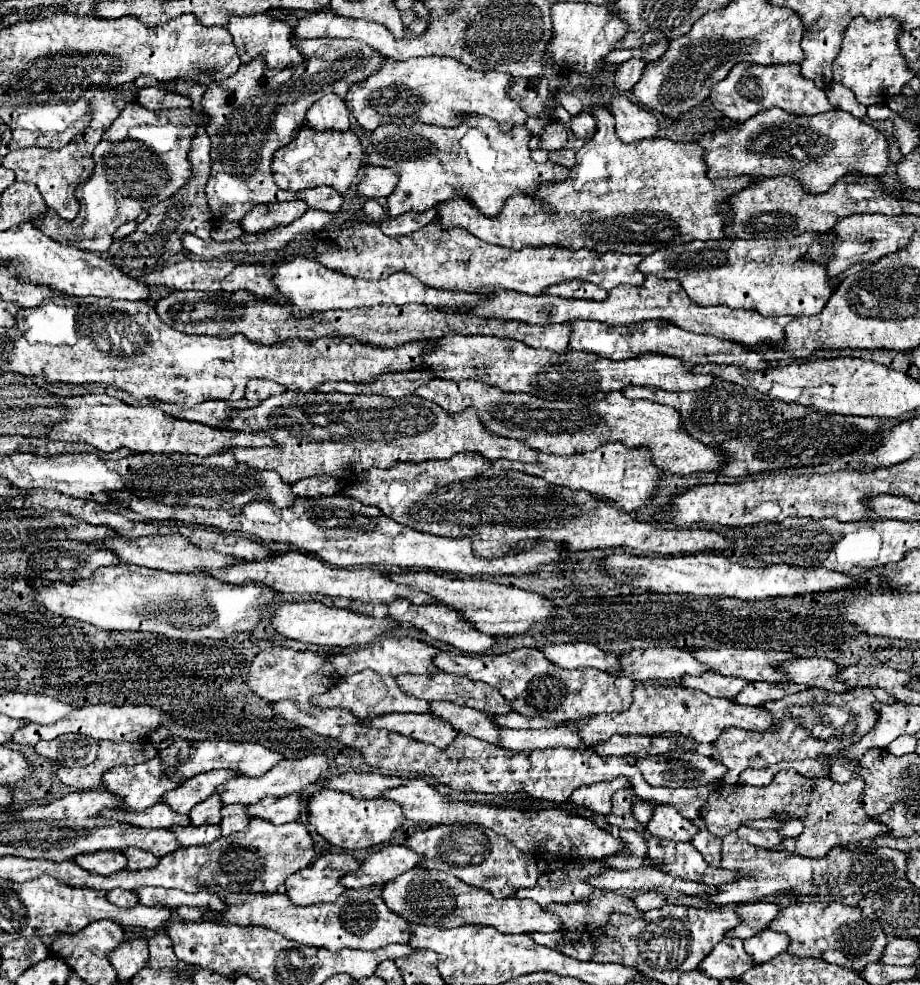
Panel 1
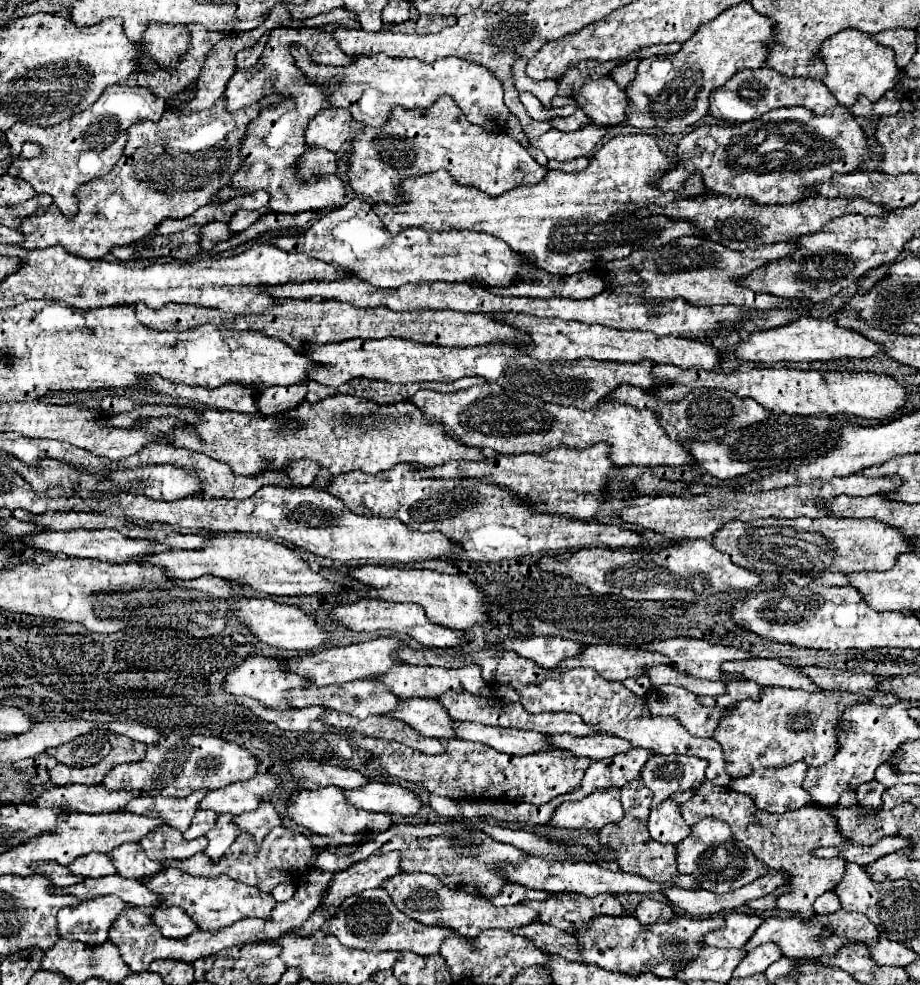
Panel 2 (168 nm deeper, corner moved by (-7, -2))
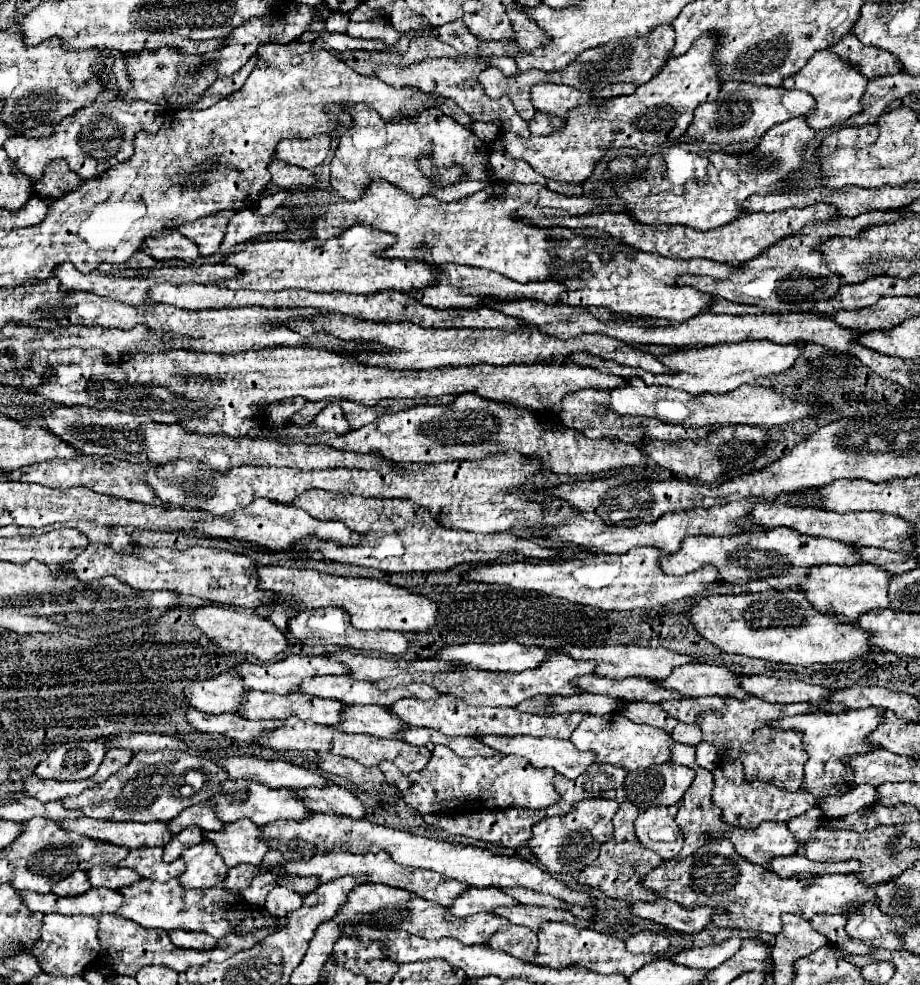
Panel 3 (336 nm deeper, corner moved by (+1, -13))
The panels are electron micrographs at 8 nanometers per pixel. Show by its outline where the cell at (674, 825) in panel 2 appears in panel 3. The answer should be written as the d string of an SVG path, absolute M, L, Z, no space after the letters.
M654 807L640 813L636 819L636 835L646 849L656 851L666 861L684 845L684 835L666 807Z

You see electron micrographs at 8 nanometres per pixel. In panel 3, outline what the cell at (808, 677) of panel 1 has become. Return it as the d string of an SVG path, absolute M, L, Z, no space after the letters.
M686 663L676 667L666 679L654 679L656 685L664 689L678 691L686 697L702 697L702 695L734 695L738 699L746 699L746 691L738 687L738 675L726 671L716 665L702 663Z

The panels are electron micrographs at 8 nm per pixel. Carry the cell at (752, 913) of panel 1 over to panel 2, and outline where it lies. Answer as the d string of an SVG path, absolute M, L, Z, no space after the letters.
M730 912L726 914L726 928L706 934L704 944L718 948L742 948L762 922L764 918L756 914Z

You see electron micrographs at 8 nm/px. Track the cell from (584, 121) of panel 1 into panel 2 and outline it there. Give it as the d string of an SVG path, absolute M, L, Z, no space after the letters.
M578 106L576 112L568 118L554 118L554 128L562 130L562 132L576 132L590 122L589 118L585 115L584 110Z

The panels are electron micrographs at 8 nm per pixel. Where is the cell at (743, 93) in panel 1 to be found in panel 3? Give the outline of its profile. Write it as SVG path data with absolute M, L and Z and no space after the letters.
M724 83L720 89L720 95L710 101L702 103L694 111L694 121L690 123L686 135L706 141L706 143L718 143L722 147L730 143L742 143L748 139L762 137L770 127L784 123L792 117L802 117L810 113L810 105L814 105L814 97L804 91L788 91L788 89L772 89L772 87L758 87L748 83Z

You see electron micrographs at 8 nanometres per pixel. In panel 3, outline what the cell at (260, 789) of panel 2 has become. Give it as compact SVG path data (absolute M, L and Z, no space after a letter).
M198 803L192 805L188 809L184 809L180 815L176 815L170 823L168 823L168 831L172 835L176 835L180 829L188 827L188 825L196 825L202 831L218 831L222 829L222 821L214 815L214 811L210 811L210 807L206 807L206 803Z

